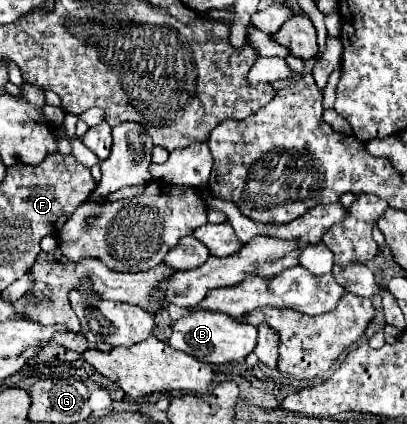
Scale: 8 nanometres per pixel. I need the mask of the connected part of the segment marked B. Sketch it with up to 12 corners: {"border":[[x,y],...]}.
{"border":[[220,312],[186,314],[168,344],[206,364],[244,360],[258,330]]}

